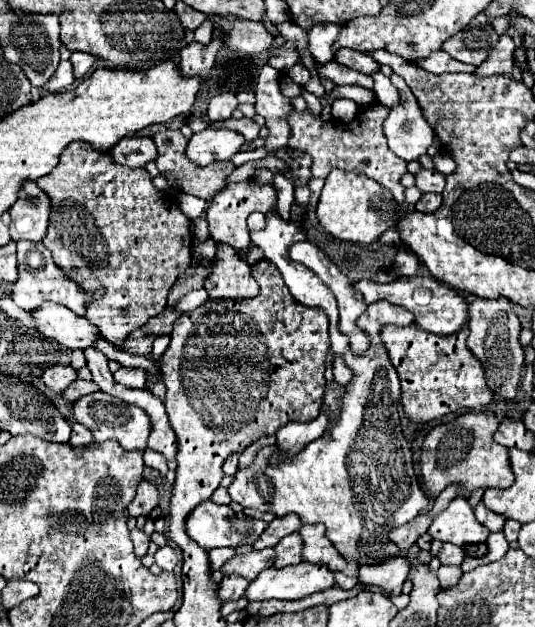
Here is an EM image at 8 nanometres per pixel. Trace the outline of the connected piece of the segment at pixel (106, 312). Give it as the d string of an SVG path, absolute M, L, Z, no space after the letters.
M72 143L66 147L60 163L46 177L40 177L38 185L52 199L50 227L42 243L48 247L66 277L78 281L82 287L86 281L96 279L106 289L102 299L90 303L84 317L96 325L112 345L122 345L134 329L142 327L150 317L158 315L166 307L168 289L192 263L190 219L178 209L178 201L174 197L164 199L164 195L152 185L152 177L146 169L117 164L106 151L96 151L84 143Z

